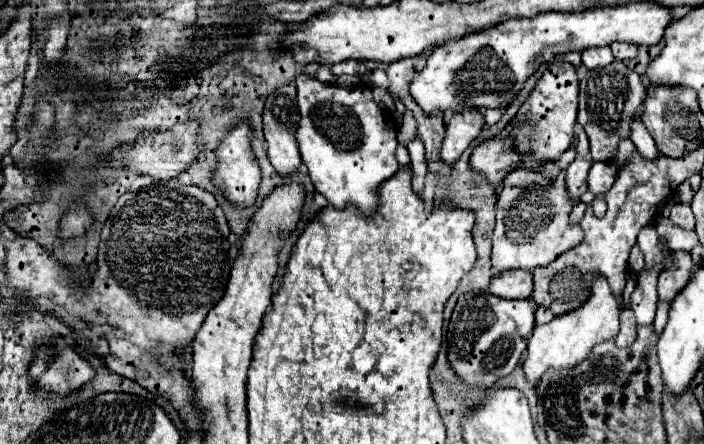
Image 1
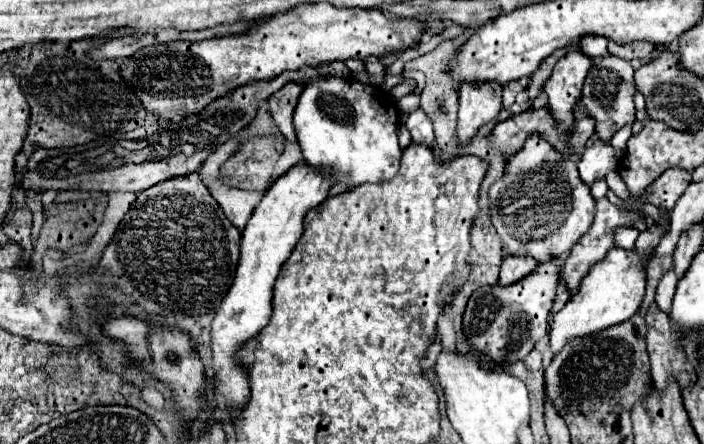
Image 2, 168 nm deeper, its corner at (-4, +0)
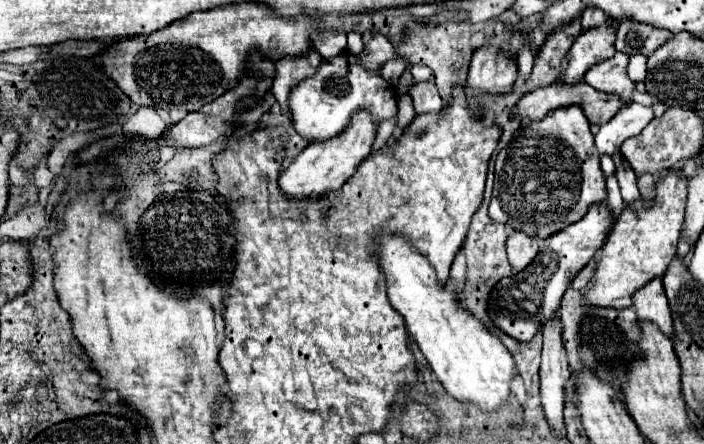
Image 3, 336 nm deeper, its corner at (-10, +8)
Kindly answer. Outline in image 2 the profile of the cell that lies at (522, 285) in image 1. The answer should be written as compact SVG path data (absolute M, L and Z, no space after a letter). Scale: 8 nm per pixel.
M505 256L501 262L501 278L499 286L509 286L527 276L539 262L531 256Z

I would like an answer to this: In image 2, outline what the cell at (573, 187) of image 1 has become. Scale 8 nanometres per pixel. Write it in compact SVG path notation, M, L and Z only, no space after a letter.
M595 138L593 144L583 152L579 160L581 180L587 186L591 186L595 180L605 178L613 170L617 170L617 156L615 156L611 142L603 142Z

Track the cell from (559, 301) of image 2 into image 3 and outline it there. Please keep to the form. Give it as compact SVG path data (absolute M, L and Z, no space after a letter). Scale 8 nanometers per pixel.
M589 262L589 264L573 278L573 282L571 282L571 288L573 288L573 290L585 290L585 286L587 286L589 280L591 280L593 266L595 266L595 262Z

